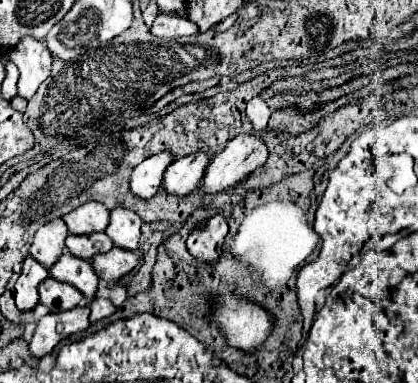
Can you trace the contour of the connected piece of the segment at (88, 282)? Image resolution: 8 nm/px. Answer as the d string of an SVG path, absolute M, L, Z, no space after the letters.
M63 253L59 257L59 263L55 263L55 267L51 267L49 273L53 279L71 283L89 299L97 293L99 277L95 275L95 271L87 259L75 259L75 255L71 255L71 253Z

